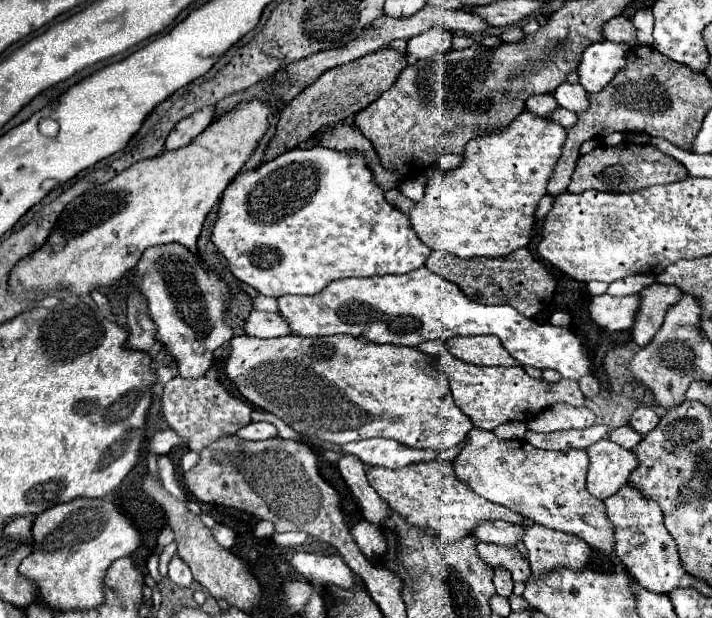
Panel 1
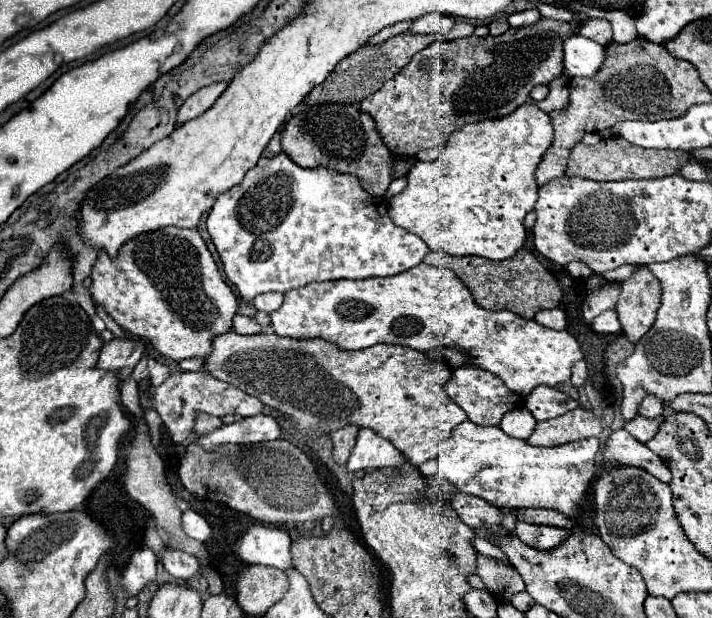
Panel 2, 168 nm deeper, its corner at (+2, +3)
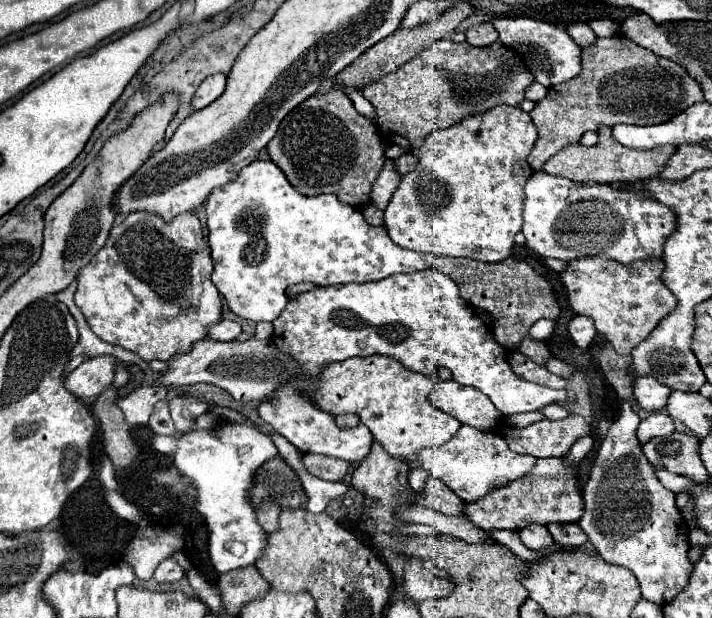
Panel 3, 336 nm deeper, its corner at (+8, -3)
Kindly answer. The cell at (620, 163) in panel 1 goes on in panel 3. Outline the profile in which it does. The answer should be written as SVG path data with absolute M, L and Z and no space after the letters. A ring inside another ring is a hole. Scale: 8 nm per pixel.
M602 127L598 131L596 145L592 145L592 147L584 147L584 145L564 147L560 153L556 153L552 159L548 159L548 163L544 163L544 171L550 175L566 177L570 181L596 181L596 183L608 183L608 185L614 185L614 183L626 185L626 183L648 181L648 179L658 177L674 153L676 153L676 147L672 147L672 145L656 147L652 151L628 149L612 139L612 129Z

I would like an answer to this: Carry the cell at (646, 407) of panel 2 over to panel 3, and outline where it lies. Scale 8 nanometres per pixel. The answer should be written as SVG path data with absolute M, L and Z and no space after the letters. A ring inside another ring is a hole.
M644 377L634 383L634 397L636 397L640 409L644 409L648 413L662 411L668 395L670 395L668 387L656 383L656 379L652 379L652 377Z

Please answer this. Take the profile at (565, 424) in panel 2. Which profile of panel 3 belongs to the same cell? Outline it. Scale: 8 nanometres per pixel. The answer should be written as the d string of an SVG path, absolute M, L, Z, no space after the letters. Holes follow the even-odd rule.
M570 413L562 421L542 419L524 429L502 427L500 421L494 433L502 435L514 453L532 457L562 457L580 437L590 435L590 425L584 417Z

